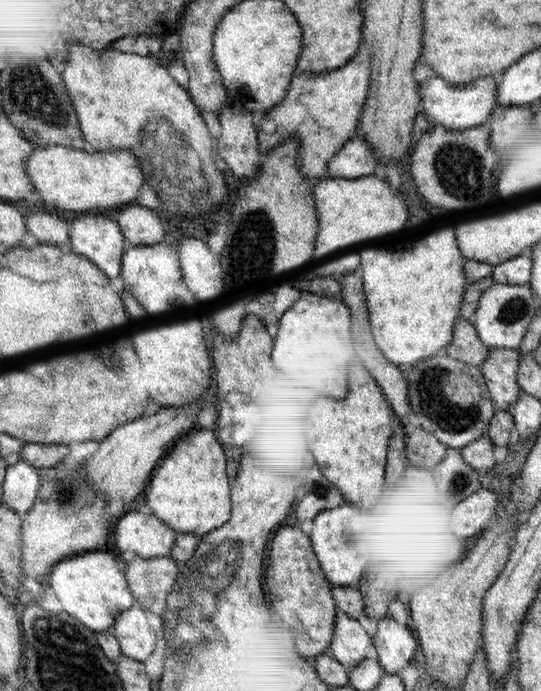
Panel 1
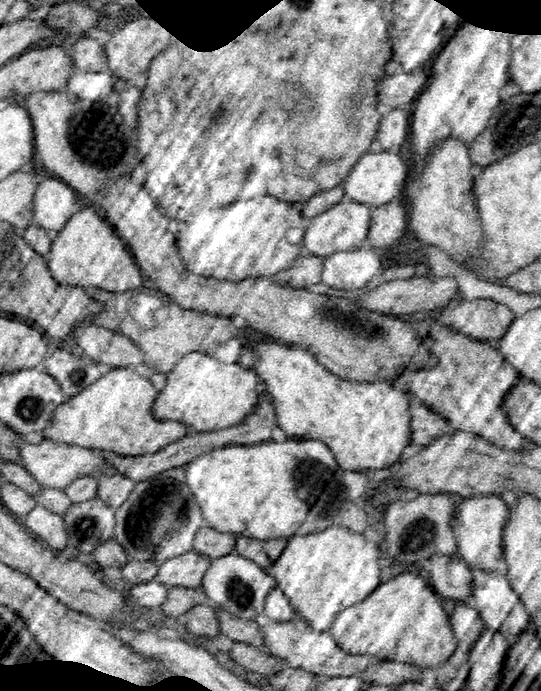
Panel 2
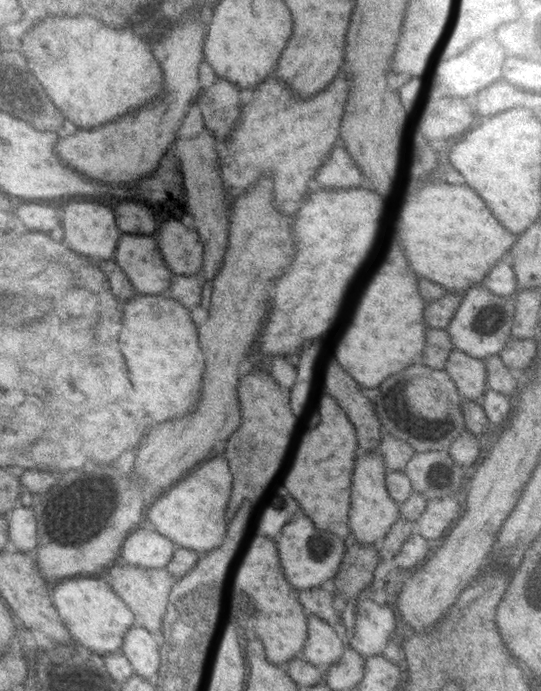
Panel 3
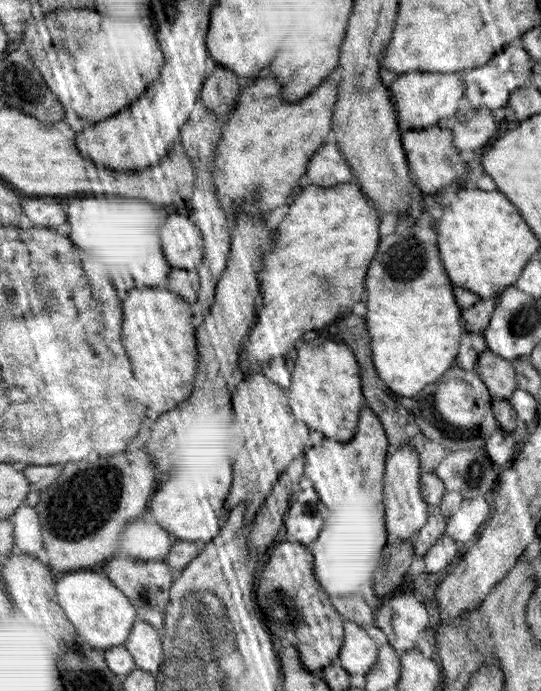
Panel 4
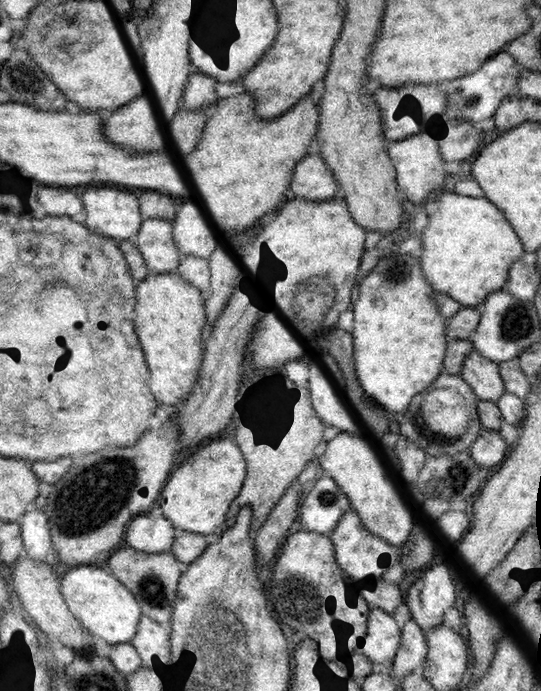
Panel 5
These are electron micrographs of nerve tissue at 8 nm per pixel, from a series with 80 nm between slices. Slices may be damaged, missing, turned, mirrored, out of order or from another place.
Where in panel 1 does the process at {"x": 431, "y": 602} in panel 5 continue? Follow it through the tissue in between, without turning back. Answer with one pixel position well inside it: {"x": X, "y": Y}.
{"x": 396, "y": 646}

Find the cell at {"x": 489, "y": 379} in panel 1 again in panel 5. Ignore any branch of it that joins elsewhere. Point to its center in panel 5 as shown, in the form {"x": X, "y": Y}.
{"x": 484, "y": 376}

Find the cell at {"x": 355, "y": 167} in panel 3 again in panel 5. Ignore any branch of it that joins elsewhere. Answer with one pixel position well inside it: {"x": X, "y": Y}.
{"x": 312, "y": 181}

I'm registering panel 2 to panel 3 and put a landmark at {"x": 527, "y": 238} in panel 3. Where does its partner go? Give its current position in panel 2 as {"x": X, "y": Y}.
{"x": 321, "y": 638}

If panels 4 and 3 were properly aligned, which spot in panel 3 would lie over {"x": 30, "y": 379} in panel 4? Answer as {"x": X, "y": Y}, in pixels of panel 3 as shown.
{"x": 26, "y": 383}

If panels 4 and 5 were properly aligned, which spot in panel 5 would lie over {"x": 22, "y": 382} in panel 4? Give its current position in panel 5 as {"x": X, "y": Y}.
{"x": 33, "y": 375}

